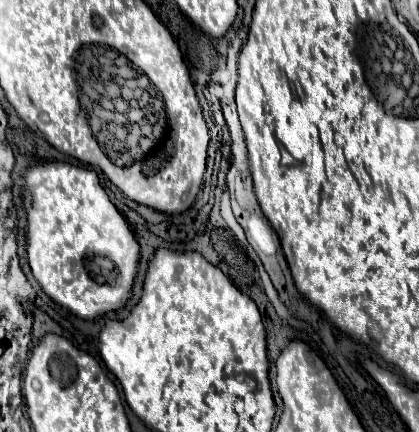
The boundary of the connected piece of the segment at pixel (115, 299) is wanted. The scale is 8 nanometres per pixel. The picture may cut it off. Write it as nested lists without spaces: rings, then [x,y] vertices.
[[[38,162],[26,172],[28,262],[42,290],[80,318],[120,310],[132,292],[140,246],[92,168],[68,162]]]

